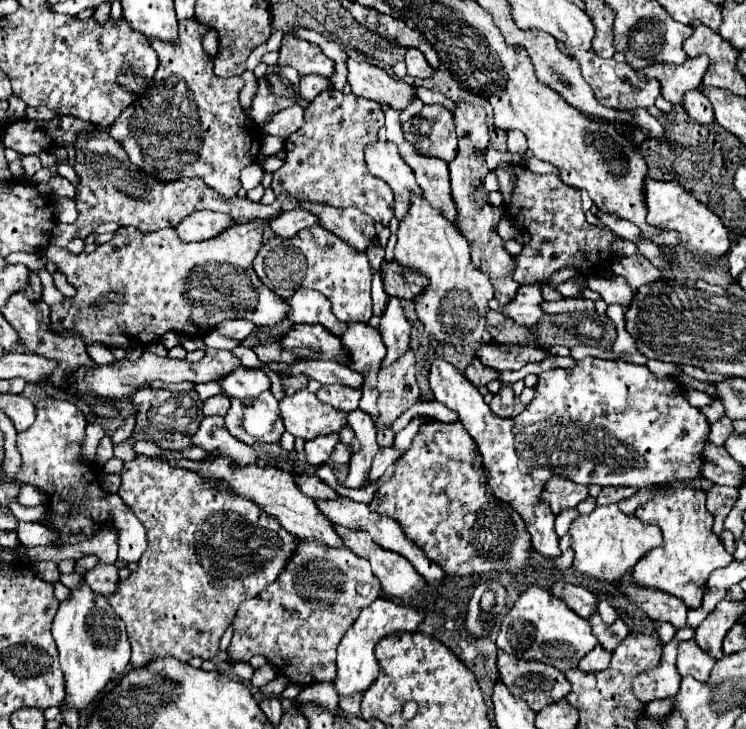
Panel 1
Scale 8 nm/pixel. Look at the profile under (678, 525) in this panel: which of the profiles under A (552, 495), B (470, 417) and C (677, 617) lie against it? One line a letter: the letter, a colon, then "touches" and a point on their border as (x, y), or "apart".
A: apart
B: touches (675, 480)
C: touches (654, 588)

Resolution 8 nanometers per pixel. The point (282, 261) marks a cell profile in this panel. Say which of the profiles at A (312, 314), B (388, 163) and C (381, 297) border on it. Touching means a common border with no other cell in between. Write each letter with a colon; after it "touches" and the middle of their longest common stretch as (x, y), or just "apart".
A: touches (324, 296)
B: apart
C: touches (371, 294)

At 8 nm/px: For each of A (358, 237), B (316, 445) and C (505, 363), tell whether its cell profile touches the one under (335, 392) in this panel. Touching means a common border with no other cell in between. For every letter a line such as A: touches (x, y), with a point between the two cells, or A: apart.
A: apart
B: apart
C: apart

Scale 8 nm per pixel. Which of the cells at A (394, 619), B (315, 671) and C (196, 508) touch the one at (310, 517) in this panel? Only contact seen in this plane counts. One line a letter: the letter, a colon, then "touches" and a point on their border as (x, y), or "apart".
A: apart
B: touches (322, 543)
C: touches (267, 514)

